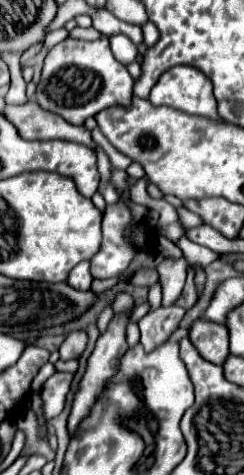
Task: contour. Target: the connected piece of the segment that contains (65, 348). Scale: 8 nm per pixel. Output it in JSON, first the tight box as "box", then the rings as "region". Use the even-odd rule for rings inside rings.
{"box":[60,330,88,360],"region":[[[84,330],[70,332],[68,338],[64,340],[64,344],[60,346],[60,358],[70,360],[70,358],[80,356],[84,352],[84,348],[86,348],[86,342],[88,342],[88,334]]]}

